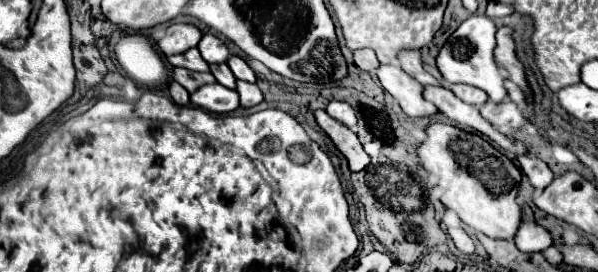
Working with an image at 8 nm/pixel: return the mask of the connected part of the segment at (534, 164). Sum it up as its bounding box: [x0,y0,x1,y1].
[517,153,553,189]

